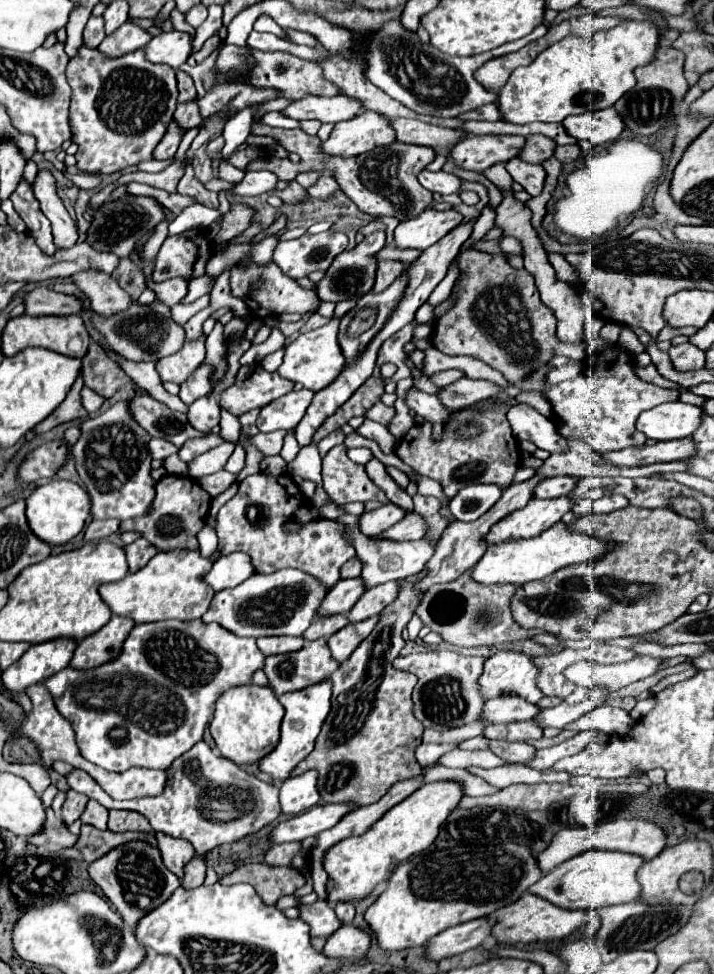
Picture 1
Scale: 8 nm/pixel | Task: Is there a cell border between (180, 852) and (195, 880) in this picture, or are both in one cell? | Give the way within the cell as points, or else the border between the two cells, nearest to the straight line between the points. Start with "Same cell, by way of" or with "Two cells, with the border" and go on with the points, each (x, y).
Two cells, with the border (180, 879), (182, 878), (182, 874), (184, 874), (184, 866), (187, 863), (189, 863), (191, 859), (194, 859), (194, 856), (197, 855)

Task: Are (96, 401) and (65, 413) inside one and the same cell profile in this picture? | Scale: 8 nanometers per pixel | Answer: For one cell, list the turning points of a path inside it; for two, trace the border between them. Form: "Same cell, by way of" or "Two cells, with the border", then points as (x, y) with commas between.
Two cells, with the border (85, 386), (82, 390), (82, 402), (85, 406), (85, 409), (87, 409), (87, 411), (90, 413), (90, 416)

